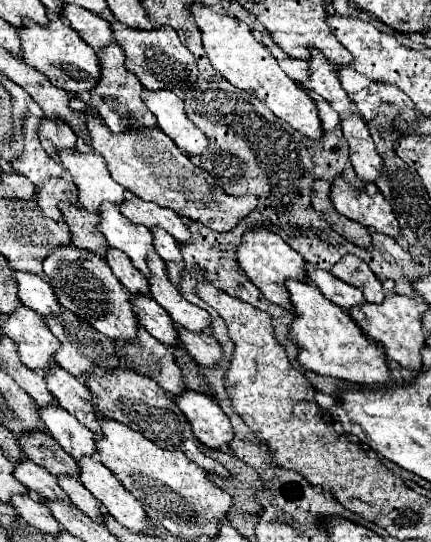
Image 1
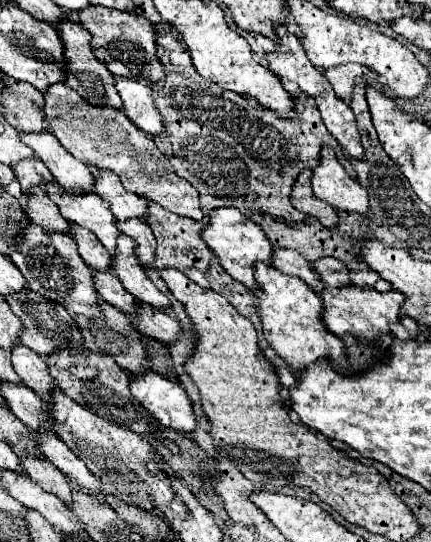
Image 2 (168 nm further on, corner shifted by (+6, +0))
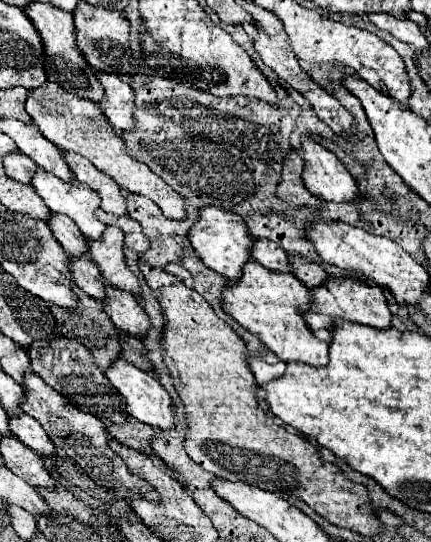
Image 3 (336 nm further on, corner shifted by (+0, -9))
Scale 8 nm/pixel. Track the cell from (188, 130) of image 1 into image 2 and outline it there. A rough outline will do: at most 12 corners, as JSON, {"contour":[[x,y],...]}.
{"contour":[[116,78],[122,112],[148,136],[164,132],[152,92]]}

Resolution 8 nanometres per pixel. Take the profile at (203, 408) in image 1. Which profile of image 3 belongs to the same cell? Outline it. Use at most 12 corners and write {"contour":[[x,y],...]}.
{"contour":[[124,359],[106,377],[128,413],[154,429],[176,427],[172,399],[156,377]]}

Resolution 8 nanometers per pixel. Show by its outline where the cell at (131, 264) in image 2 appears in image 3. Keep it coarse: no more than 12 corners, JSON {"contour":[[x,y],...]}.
{"contour":[[108,227],[88,253],[116,289],[142,295],[124,259],[124,233]]}

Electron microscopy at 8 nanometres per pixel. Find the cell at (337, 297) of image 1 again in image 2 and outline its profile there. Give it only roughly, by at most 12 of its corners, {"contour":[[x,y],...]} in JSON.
{"contour":[[288,248],[272,250],[272,266],[302,278],[320,292],[324,284],[312,266]]}

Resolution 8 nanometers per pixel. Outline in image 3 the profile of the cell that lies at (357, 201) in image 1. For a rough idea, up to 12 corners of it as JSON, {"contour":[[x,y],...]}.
{"contour":[[302,139],[304,185],[334,203],[360,203],[340,159]]}

